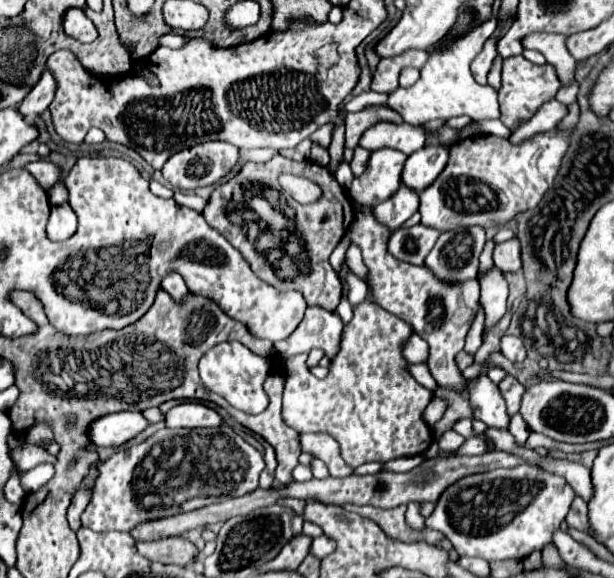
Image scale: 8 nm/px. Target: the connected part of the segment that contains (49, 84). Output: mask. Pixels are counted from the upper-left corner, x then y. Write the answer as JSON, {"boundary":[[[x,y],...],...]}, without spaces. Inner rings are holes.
{"boundary":[[[44,70],[42,78],[38,80],[38,84],[24,98],[24,102],[20,106],[20,114],[24,118],[36,118],[36,116],[40,116],[50,106],[50,102],[54,100],[54,94],[56,94],[54,76],[50,74],[50,70]]]}

